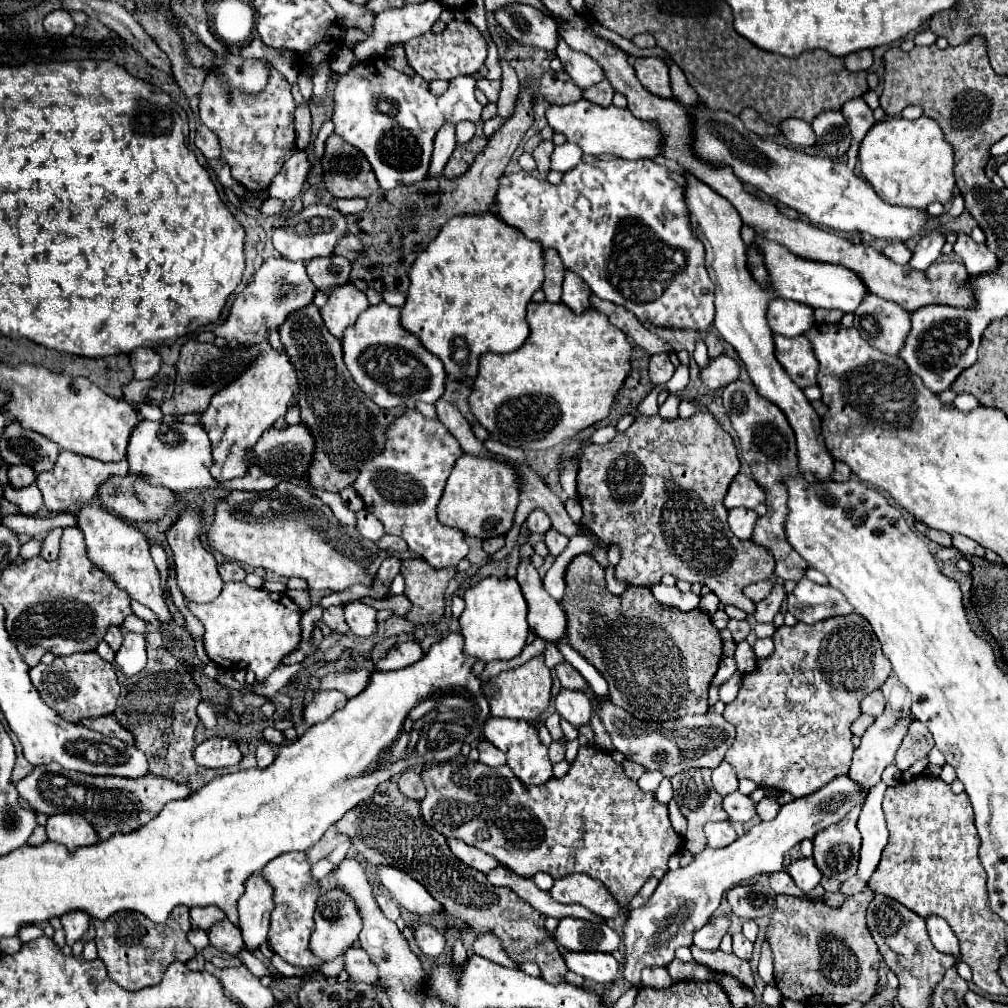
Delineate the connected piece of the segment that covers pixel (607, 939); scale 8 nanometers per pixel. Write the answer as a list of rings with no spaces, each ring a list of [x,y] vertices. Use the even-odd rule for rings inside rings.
[[[565,917],[559,921],[555,939],[567,951],[605,951],[619,949],[621,935],[607,923],[593,923],[585,919]]]

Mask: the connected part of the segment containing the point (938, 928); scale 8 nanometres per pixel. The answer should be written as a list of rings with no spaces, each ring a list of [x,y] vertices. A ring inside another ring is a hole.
[[[927,917],[927,929],[937,951],[959,959],[959,941],[951,927],[947,925],[947,921],[943,921],[941,917]]]

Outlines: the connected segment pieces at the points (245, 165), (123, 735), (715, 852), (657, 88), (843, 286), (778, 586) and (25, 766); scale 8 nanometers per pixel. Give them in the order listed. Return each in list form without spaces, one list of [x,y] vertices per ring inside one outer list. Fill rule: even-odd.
[[[277,69],[269,71],[269,83],[259,95],[243,95],[239,89],[225,89],[219,81],[219,75],[207,75],[199,95],[199,119],[219,137],[221,159],[231,165],[233,179],[247,191],[265,191],[295,149],[295,103],[291,85]]]
[[[115,715],[99,717],[99,719],[85,719],[83,725],[87,725],[87,727],[93,729],[93,731],[99,731],[99,733],[103,733],[103,735],[107,735],[107,737],[119,737],[121,741],[131,743],[131,745],[135,743],[135,737],[131,735],[131,731],[127,731],[127,729],[115,719]]]
[[[839,775],[821,787],[819,791],[793,799],[791,803],[783,805],[775,819],[763,821],[755,825],[751,831],[741,835],[737,841],[723,849],[707,847],[699,855],[695,855],[689,867],[667,871],[661,879],[659,887],[655,889],[653,897],[647,905],[633,909],[623,931],[625,943],[625,967],[623,977],[639,987],[641,985],[641,971],[651,965],[667,965],[675,959],[677,947],[691,947],[693,935],[699,931],[719,907],[721,897],[727,889],[747,883],[751,877],[761,873],[775,873],[783,867],[783,855],[803,839],[813,839],[825,827],[841,821],[851,807],[863,805],[867,793],[859,791],[859,783],[851,781],[849,775]]]
[[[639,57],[635,61],[635,75],[639,83],[657,97],[673,97],[669,85],[669,67],[659,57]]]
[[[755,235],[754,244],[765,259],[769,283],[775,289],[777,297],[781,297],[781,299],[793,299],[793,301],[805,303],[813,309],[823,307],[823,309],[839,309],[843,313],[853,313],[855,307],[861,303],[861,299],[867,293],[863,281],[853,271],[849,271],[841,265],[829,265],[829,263],[801,259],[787,251],[783,245],[767,241],[758,235]]]
[[[771,575],[769,579],[773,581],[773,589],[771,589],[769,597],[765,597],[761,603],[757,603],[757,611],[755,611],[757,623],[773,623],[773,617],[779,613],[779,607],[783,603],[783,599],[787,597],[783,581],[775,575]]]
[[[11,733],[11,739],[13,739],[13,743],[15,743],[15,751],[17,751],[17,763],[15,763],[15,769],[13,769],[13,781],[17,783],[19,779],[23,779],[23,777],[33,769],[33,765],[31,765],[31,763],[27,763],[27,759],[23,757],[21,747],[19,747],[19,741],[15,739],[15,735],[13,735],[13,733]]]

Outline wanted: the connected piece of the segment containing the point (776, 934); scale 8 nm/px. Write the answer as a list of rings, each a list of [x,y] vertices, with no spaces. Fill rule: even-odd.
[[[865,887],[861,893],[851,895],[839,909],[825,905],[823,901],[801,901],[791,895],[777,895],[776,907],[771,915],[767,927],[767,939],[773,947],[775,955],[775,983],[785,999],[801,1001],[801,1003],[831,1003],[831,1005],[845,1005],[851,1001],[869,1003],[875,995],[877,985],[877,969],[879,969],[879,951],[875,941],[865,925],[865,911],[873,899],[873,891]]]

